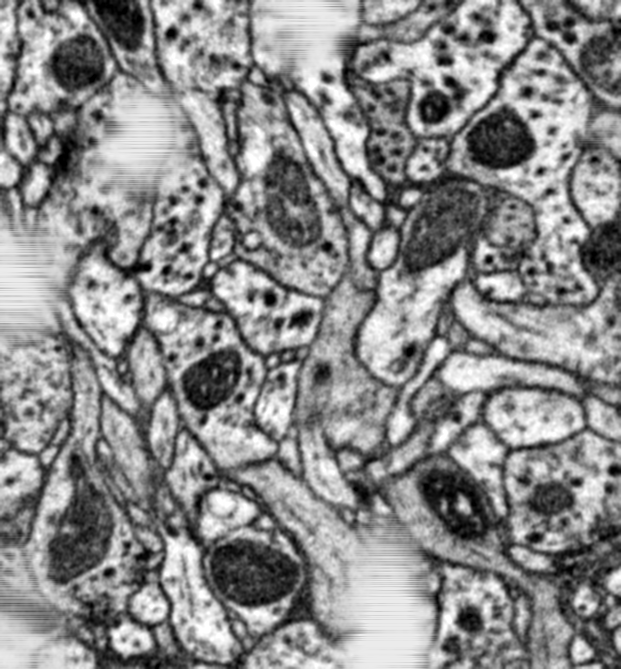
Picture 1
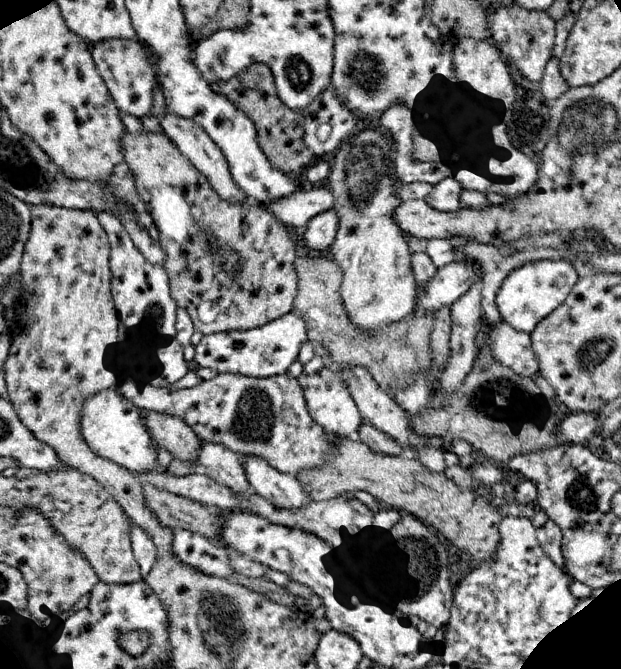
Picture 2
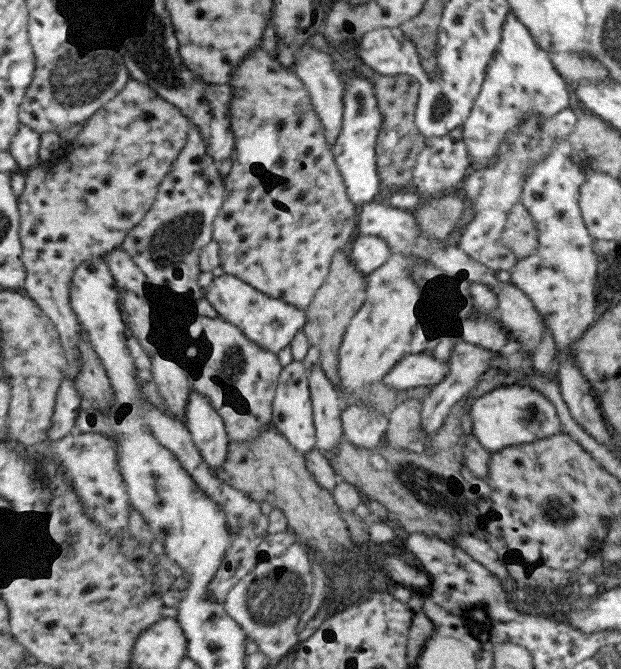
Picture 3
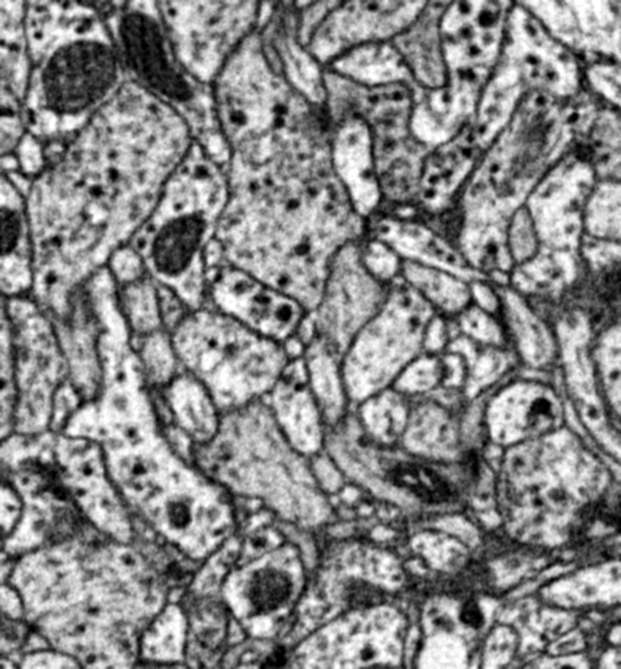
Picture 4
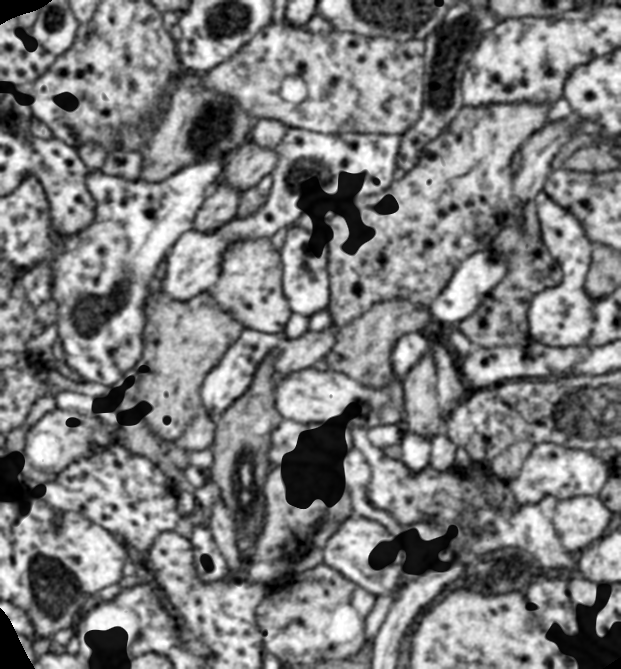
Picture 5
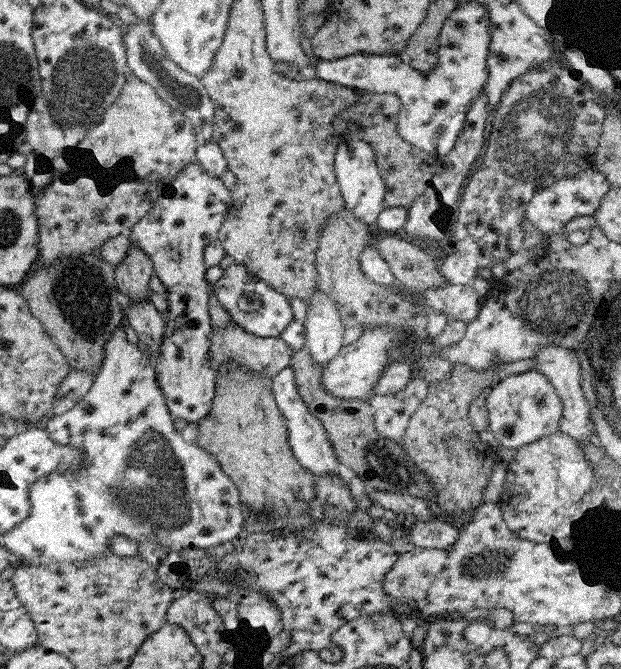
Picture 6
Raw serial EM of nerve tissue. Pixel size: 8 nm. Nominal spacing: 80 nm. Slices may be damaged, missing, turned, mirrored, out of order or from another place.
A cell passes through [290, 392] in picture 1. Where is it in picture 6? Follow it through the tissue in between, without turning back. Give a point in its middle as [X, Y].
[309, 443]

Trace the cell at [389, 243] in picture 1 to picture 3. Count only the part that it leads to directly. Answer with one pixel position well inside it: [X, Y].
[370, 253]

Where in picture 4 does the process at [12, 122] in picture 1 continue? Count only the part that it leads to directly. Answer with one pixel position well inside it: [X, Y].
[30, 151]

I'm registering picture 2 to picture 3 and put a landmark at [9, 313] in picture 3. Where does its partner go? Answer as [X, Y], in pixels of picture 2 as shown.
[52, 488]

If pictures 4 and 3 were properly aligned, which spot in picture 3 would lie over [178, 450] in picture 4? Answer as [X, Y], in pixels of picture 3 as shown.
[189, 458]

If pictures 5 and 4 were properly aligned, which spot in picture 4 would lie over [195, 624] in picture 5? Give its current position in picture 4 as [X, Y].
[487, 591]

